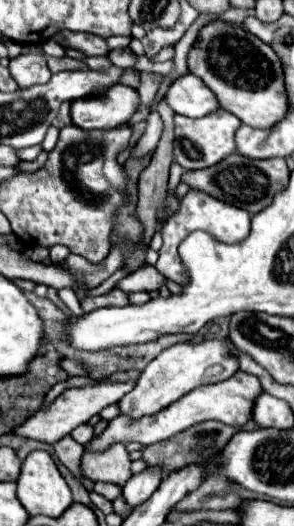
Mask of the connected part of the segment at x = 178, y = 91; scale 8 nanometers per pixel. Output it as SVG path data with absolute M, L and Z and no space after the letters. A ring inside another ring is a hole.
M194 74L176 78L166 92L166 100L172 110L176 110L176 114L188 118L202 118L216 112L216 108L220 110L220 104L216 102L212 90L208 90L208 86L204 86L204 82L200 82L200 78Z

